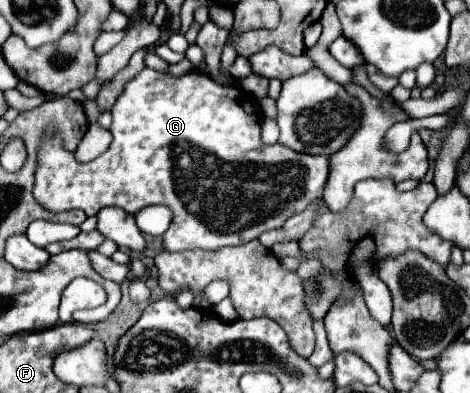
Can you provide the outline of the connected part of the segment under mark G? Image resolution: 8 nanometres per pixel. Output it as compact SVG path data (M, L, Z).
M143 69L125 85L125 91L111 113L113 143L91 163L77 163L57 135L45 133L39 147L33 189L35 199L45 209L81 209L91 217L97 215L99 209L115 205L135 215L147 205L161 203L173 211L171 225L163 235L163 247L167 251L217 251L229 245L245 245L265 231L279 229L291 215L303 211L323 195L323 185L329 175L327 157L297 153L283 145L265 145L261 141L255 99L239 87L217 85L207 73L189 71L181 77L173 77Z

